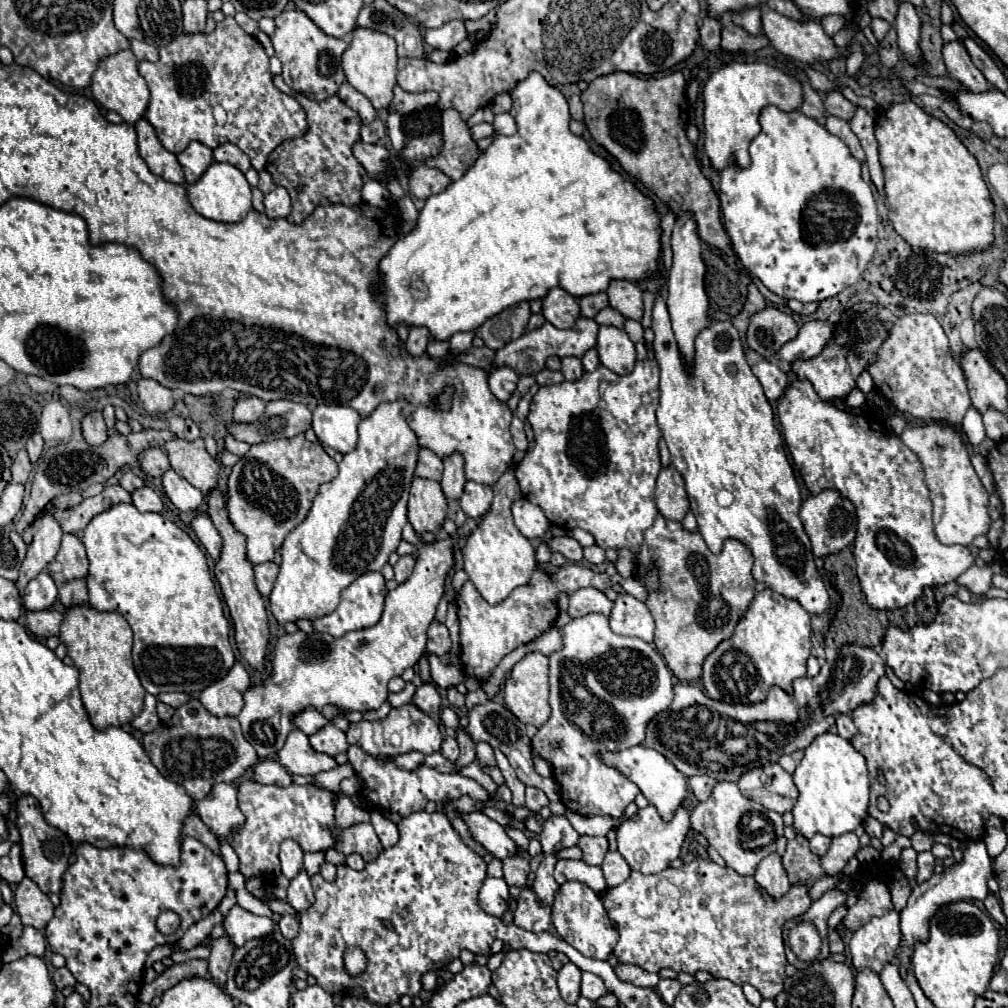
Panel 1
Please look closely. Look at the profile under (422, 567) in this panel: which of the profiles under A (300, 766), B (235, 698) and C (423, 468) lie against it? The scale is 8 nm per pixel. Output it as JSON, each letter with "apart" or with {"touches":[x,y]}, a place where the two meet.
{"A":{"touches":[284,742]},"B":{"touches":[243,701]},"C":"apart"}

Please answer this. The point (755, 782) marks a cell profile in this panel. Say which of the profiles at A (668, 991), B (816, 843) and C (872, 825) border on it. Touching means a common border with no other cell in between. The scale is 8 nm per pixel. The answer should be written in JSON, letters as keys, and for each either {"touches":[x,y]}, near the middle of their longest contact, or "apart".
{"A":"apart","B":"apart","C":"apart"}

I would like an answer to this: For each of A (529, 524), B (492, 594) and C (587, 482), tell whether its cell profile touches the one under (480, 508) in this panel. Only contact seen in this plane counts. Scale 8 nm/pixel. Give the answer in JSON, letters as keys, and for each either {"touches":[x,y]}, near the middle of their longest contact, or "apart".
{"A":"apart","B":{"touches":[491,504]},"C":"apart"}

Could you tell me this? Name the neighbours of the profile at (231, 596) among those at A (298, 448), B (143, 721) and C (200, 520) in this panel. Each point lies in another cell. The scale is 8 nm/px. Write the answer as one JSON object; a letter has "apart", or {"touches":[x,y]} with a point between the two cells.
{"A":{"touches":[238,530]},"B":"apart","C":{"touches":[218,532]}}

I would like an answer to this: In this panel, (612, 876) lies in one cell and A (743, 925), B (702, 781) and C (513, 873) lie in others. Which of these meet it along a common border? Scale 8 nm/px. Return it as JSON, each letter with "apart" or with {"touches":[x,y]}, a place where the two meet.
{"A":{"touches":[620,882]},"B":"apart","C":"apart"}

